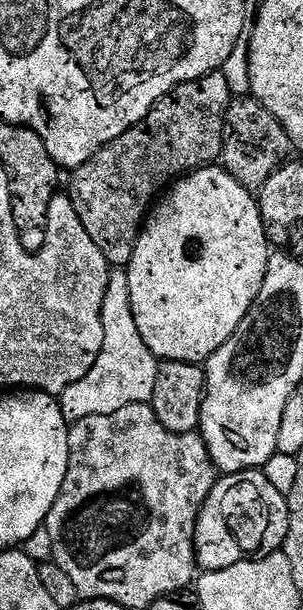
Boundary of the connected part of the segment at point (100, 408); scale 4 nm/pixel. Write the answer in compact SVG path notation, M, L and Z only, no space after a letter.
M115 268L105 291L101 321L104 324L104 343L92 369L75 385L62 391L58 400L66 422L73 425L84 417L108 416L127 405L150 403L156 389L159 360L148 349L132 316L129 272Z

